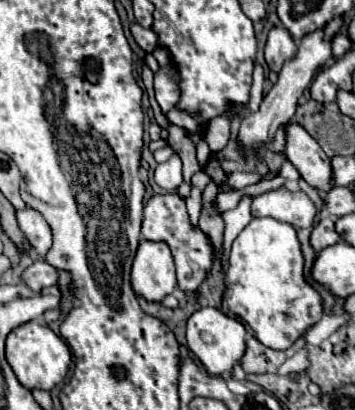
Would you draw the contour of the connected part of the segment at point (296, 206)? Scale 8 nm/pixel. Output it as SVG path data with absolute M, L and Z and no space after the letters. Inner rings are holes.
M281 188L257 196L251 204L251 216L271 216L289 222L295 228L311 228L317 216L317 208L305 192Z

